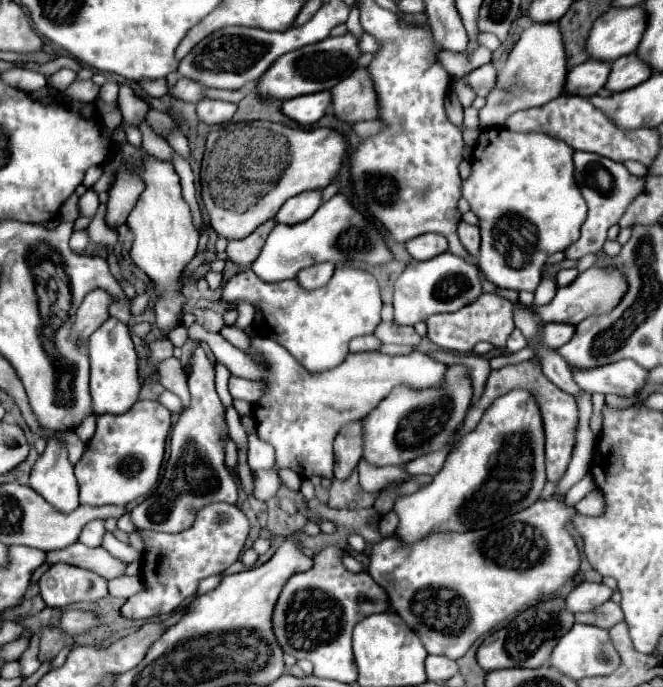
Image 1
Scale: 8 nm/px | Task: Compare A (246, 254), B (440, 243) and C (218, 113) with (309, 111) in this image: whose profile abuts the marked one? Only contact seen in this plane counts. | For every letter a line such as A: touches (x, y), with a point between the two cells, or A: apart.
A: apart
B: apart
C: apart

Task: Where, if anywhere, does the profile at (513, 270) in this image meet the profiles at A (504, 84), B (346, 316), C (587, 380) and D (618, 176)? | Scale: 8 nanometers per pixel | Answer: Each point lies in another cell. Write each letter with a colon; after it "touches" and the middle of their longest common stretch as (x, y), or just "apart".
A: touches (492, 127)
B: apart
C: apart
D: touches (583, 200)

